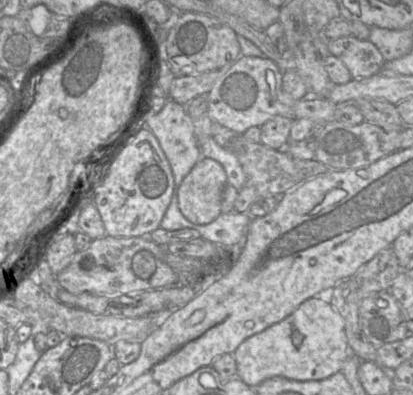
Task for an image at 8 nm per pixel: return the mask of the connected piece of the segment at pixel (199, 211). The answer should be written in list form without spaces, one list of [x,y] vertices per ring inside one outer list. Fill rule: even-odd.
[[[202,156],[178,188],[178,207],[183,216],[195,224],[215,220],[221,214],[221,196],[226,184],[222,165]]]

